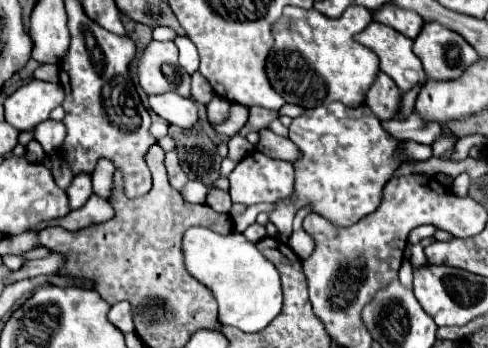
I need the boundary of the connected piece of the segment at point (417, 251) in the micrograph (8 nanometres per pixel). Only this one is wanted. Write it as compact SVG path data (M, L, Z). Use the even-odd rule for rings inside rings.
M428 237L423 239L419 243L415 244L414 246L410 247L411 250L410 263L412 264L412 266L420 267L421 265L427 263L424 248L427 247L429 243L433 243L433 241L435 241L433 237Z

